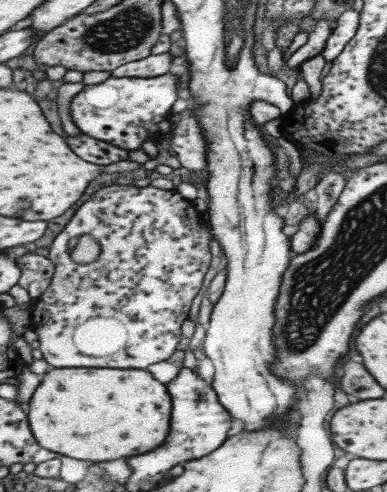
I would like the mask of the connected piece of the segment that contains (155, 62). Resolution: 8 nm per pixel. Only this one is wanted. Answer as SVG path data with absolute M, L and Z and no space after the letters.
M165 52L165 54L153 54L144 60L129 62L129 64L123 64L123 66L115 68L113 72L110 72L110 76L116 78L148 78L162 76L171 72L173 60L175 60L175 56L173 56L171 52Z

